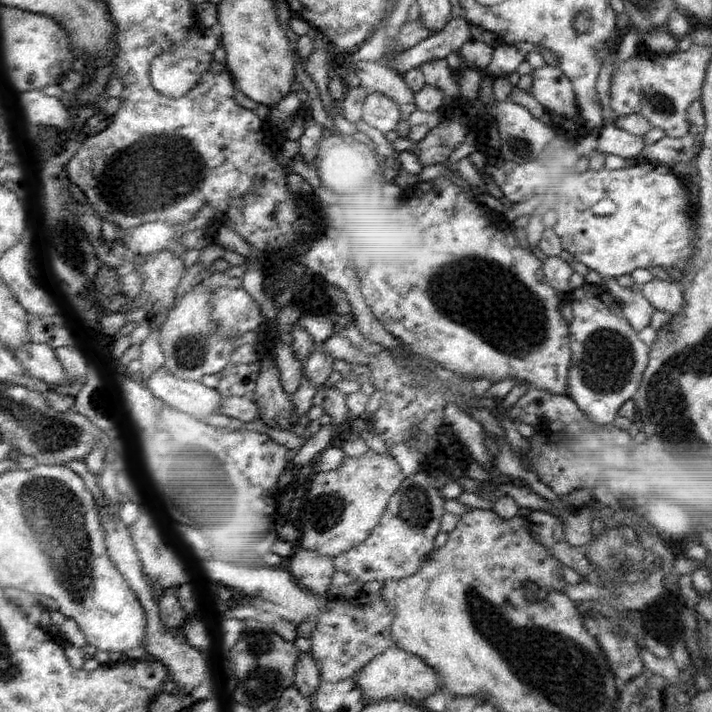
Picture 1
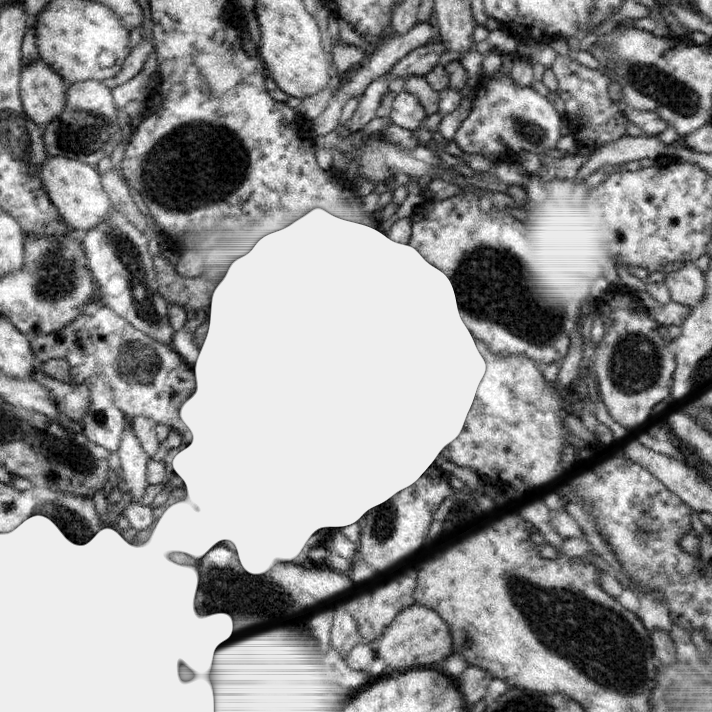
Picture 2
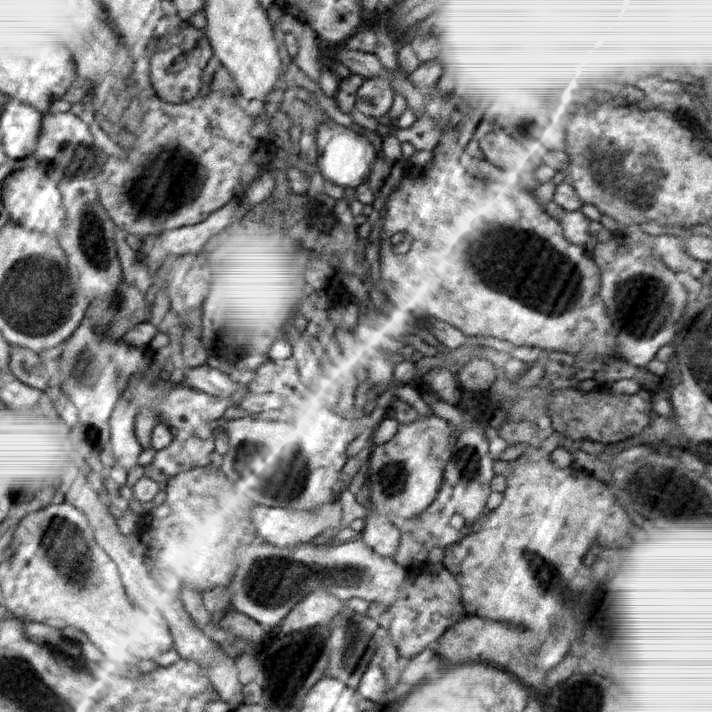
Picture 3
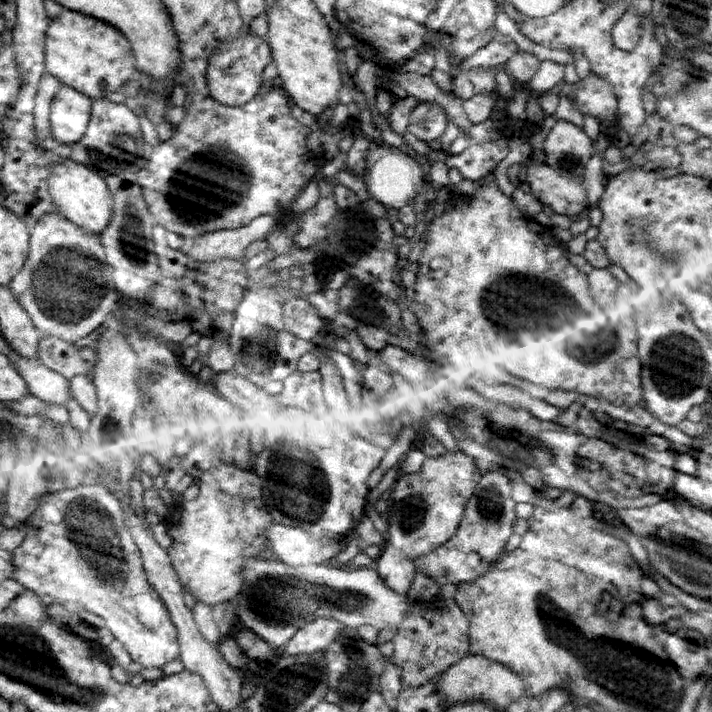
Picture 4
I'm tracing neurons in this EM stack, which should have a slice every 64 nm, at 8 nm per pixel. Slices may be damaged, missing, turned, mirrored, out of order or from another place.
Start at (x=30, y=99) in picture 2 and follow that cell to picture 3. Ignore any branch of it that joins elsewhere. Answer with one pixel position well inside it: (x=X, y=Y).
(x=21, y=125)

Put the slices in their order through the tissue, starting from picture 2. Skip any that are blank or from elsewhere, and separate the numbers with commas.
2, 1, 4, 3

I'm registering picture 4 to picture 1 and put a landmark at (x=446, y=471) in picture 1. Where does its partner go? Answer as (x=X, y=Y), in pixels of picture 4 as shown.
(x=519, y=475)

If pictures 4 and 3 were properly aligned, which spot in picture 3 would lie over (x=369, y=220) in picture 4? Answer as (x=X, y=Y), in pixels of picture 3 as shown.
(x=327, y=202)

